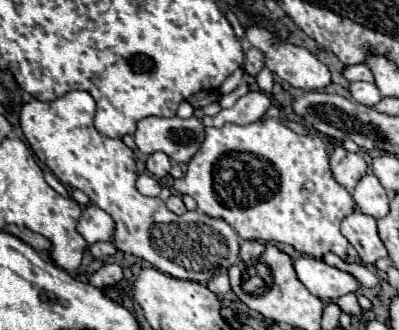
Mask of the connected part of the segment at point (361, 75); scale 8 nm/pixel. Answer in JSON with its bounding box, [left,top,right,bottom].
[342,63,374,83]

